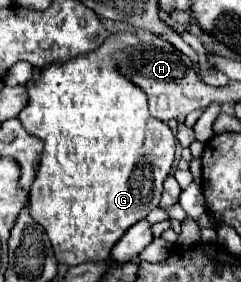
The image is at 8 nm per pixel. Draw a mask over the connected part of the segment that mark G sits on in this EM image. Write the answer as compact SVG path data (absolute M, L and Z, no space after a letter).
M133 31L109 33L99 49L67 59L65 63L49 63L37 69L25 83L29 103L19 113L19 121L43 141L39 169L31 187L31 217L43 225L57 259L67 265L109 259L113 245L123 233L159 205L163 181L173 165L173 131L163 121L151 117L145 91L135 87L119 71L119 63L113 57L123 47L139 45L139 41Z

